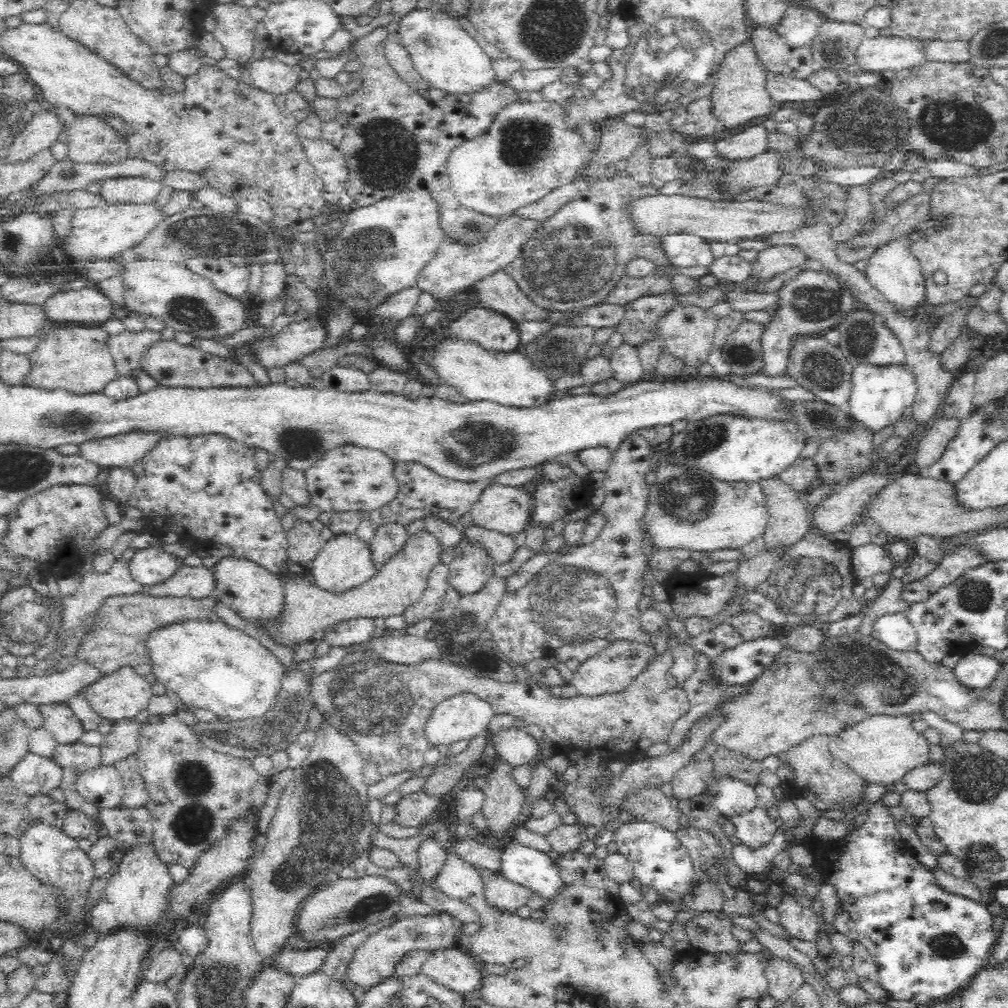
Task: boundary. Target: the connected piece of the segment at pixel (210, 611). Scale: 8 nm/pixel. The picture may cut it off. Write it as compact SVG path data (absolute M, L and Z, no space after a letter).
M146 594L118 595L107 598L99 609L102 624L87 634L75 658L87 658L104 675L116 672L119 668L134 666L140 676L153 672L153 660L148 648L148 639L153 632L190 622L223 622L218 618L216 606L221 600L214 594L202 598L152 597Z

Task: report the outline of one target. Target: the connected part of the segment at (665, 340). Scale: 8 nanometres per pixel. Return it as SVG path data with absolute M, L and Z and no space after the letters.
M684 304L674 307L668 312L668 316L660 324L660 347L666 347L672 355L678 357L683 365L688 367L700 367L713 349L713 336L715 334L719 318L710 308L699 306L686 306Z

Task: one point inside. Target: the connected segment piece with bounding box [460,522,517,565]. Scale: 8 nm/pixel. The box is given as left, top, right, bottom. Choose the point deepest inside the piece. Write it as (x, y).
(500, 547)

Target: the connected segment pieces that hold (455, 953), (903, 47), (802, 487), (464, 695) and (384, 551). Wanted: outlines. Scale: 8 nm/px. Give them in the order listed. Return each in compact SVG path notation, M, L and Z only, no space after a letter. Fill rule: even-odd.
M440 948L422 963L421 973L436 984L466 995L481 985L484 972L464 951Z
M865 37L854 50L854 63L860 70L881 74L885 70L904 73L908 68L924 62L918 49L918 39L891 37Z
M797 459L777 478L802 498L806 497L810 490L818 486L817 467L812 459Z
M459 692L436 705L426 723L425 733L432 746L443 744L448 747L453 742L474 738L480 732L486 731L494 715L492 705L482 700L482 697L473 692Z
M396 523L384 524L375 529L375 535L369 543L378 567L398 554L409 537L406 527Z

